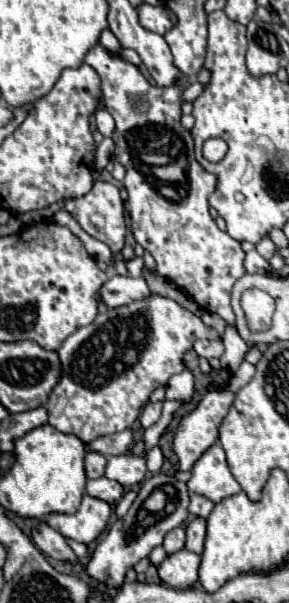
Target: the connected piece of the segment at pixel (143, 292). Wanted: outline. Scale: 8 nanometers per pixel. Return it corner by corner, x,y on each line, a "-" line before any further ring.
116,275
108,283
102,285
100,297
110,309
116,309
116,307
130,305
132,301
148,299
148,297
152,297
152,291
150,291
146,279
142,279
142,277
134,279
134,277

